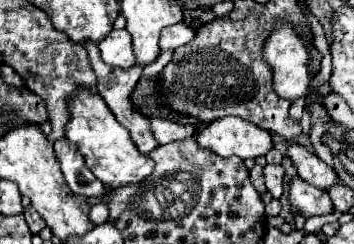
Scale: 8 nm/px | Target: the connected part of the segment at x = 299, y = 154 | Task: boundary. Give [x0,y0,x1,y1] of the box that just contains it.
[289,144,337,190]

